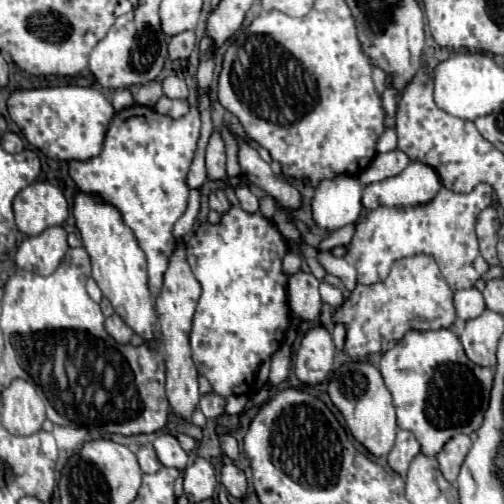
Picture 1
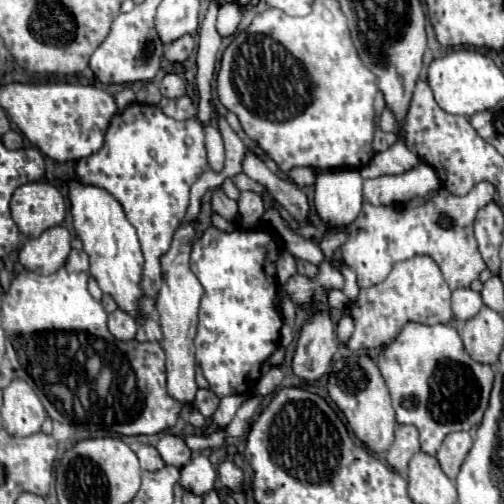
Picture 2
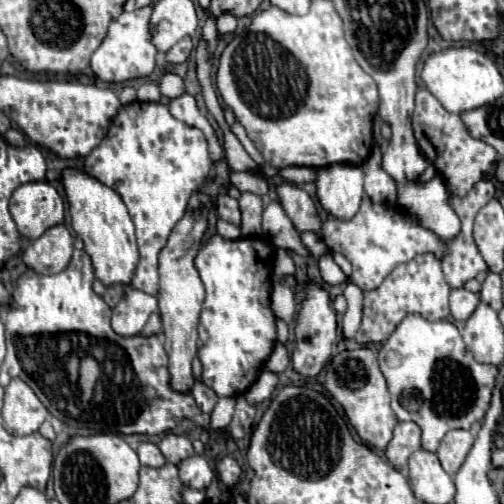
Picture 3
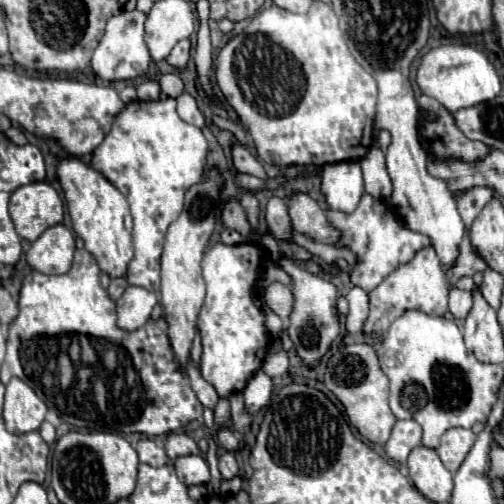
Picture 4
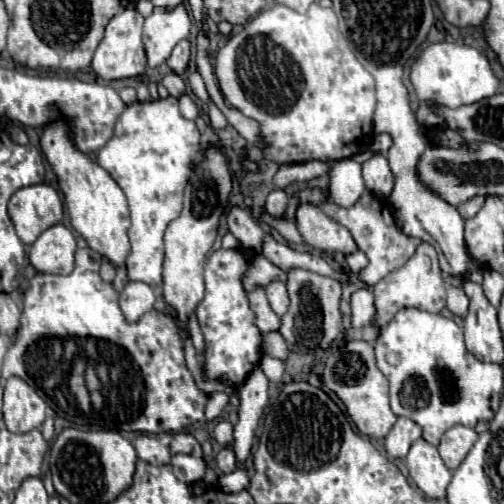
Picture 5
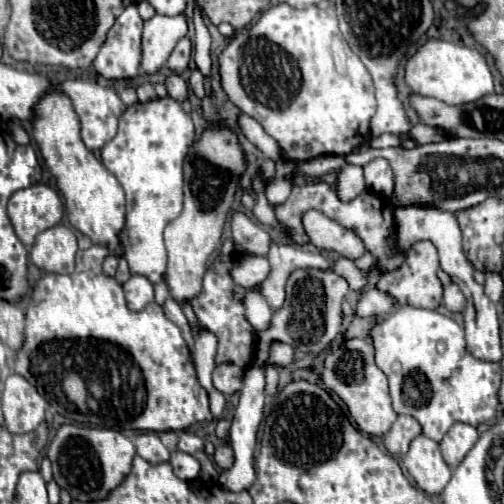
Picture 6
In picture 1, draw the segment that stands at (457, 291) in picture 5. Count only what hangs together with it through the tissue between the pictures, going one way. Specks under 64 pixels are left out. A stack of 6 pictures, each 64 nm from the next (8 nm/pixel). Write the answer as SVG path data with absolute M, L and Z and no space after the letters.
M476 288L458 290L454 294L454 306L456 306L458 318L462 318L462 320L472 320L472 318L480 316L480 312L486 310L484 296Z

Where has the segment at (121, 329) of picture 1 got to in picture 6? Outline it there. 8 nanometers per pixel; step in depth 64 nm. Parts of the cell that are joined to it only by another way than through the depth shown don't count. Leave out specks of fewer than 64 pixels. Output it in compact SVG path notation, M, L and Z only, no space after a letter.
M132 276L124 284L124 296L128 308L132 308L132 312L140 312L140 308L154 302L154 286L144 276Z

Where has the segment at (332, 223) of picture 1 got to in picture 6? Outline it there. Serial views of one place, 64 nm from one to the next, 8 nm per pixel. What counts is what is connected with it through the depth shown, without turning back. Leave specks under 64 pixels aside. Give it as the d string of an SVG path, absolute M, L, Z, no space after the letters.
M344 164L338 172L338 182L336 182L336 192L340 200L348 202L360 196L366 190L364 178L362 178L362 166L356 164Z

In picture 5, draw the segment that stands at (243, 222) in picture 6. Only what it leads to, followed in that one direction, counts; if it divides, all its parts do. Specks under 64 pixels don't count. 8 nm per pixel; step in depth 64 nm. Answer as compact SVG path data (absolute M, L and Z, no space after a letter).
M232 206L226 214L226 224L228 224L228 230L242 242L242 248L260 252L264 230L260 228L260 224L254 222L250 210Z

